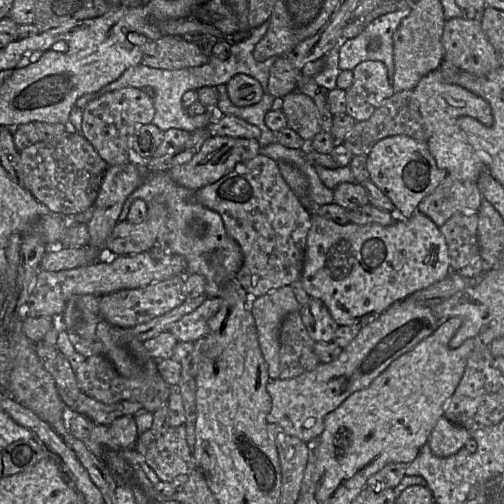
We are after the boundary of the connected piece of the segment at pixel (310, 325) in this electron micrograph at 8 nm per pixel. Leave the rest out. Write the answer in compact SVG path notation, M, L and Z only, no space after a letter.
M310 297L308 303L301 306L300 314L313 341L333 341L334 334L339 325L332 318L328 308L321 300Z

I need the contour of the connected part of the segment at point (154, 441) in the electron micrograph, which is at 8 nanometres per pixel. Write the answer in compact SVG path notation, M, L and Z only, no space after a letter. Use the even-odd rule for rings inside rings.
M184 425L169 427L163 433L157 433L149 429L138 435L134 448L143 456L146 464L156 473L160 481L171 483L180 475L189 475L195 468L193 454L186 441Z

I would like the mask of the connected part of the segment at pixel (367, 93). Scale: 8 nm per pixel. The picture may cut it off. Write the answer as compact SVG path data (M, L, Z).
M363 61L353 69L354 81L346 91L346 113L354 120L368 120L393 94L386 66L380 61Z

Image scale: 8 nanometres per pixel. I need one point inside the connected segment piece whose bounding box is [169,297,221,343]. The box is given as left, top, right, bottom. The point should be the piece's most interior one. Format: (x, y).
(191, 327)

